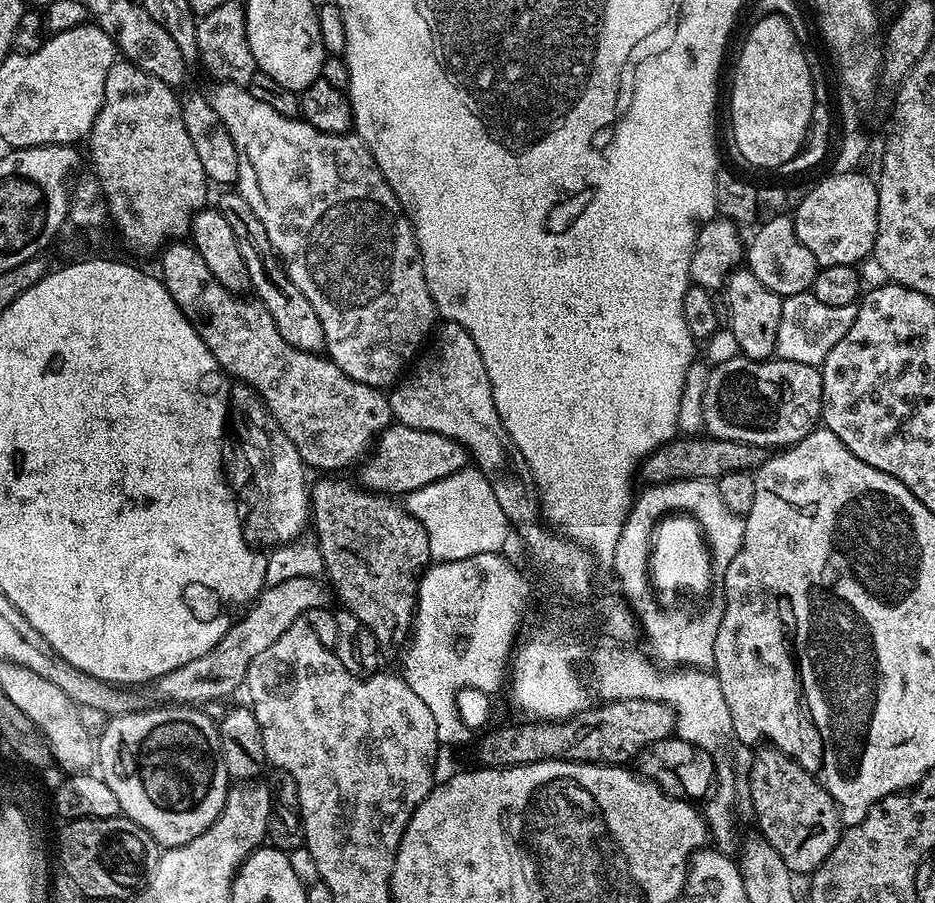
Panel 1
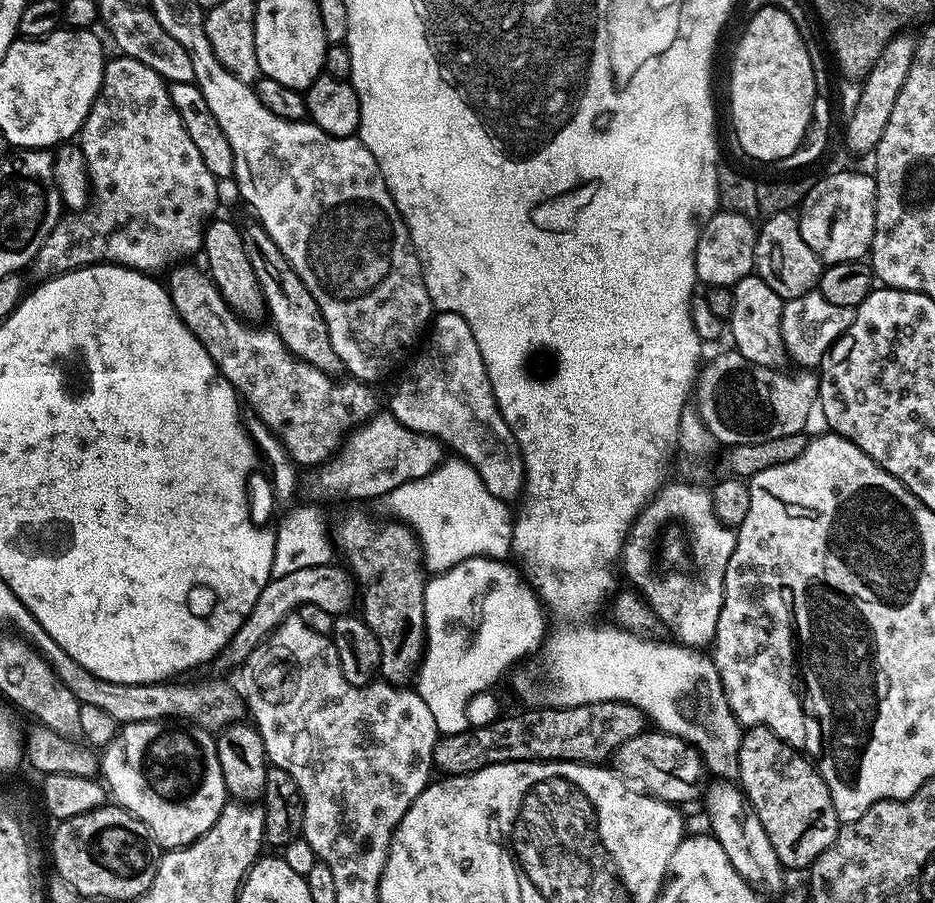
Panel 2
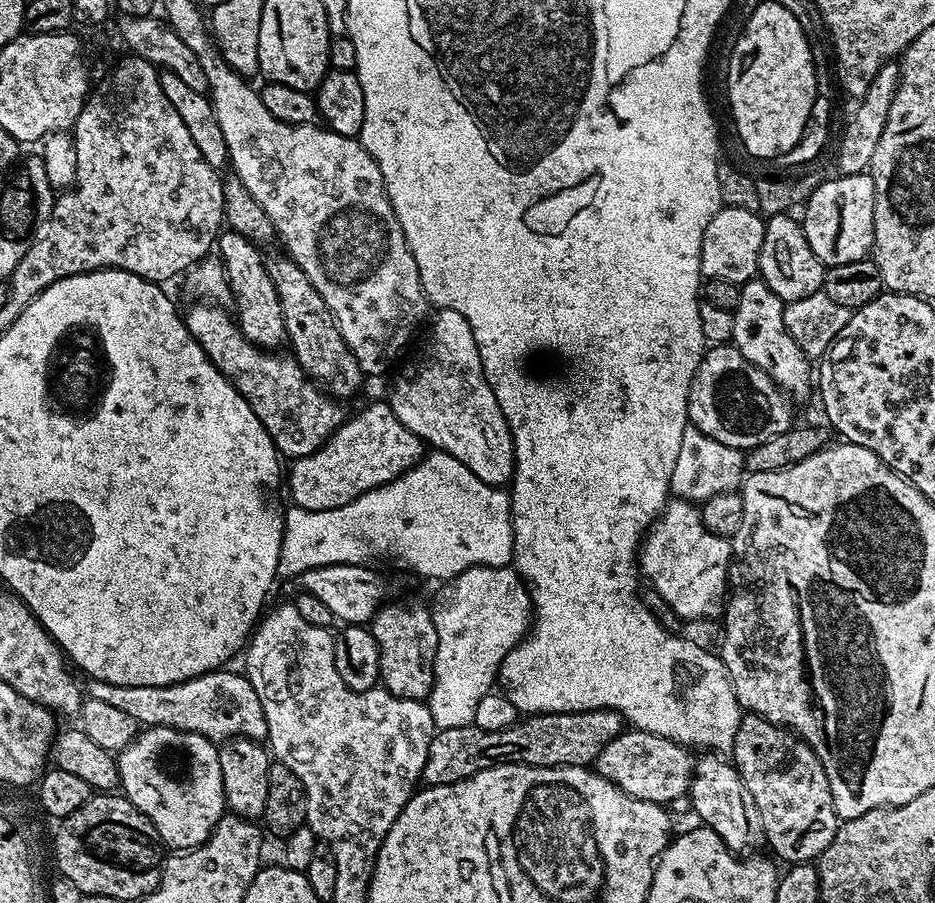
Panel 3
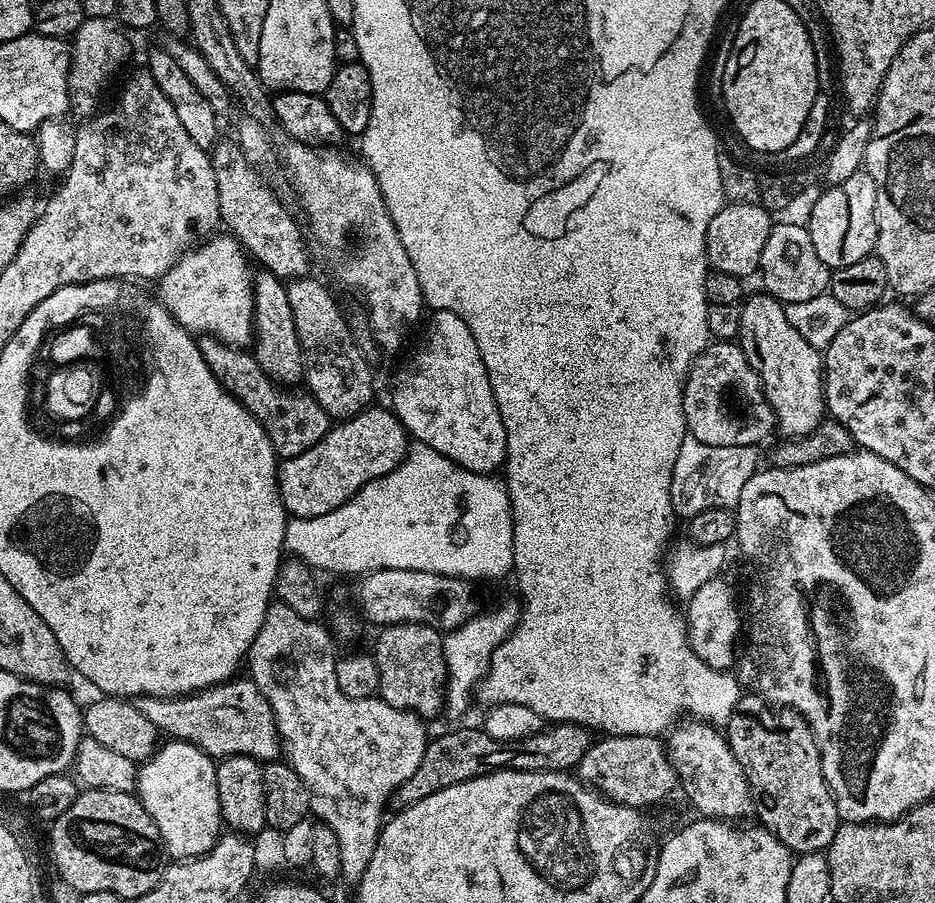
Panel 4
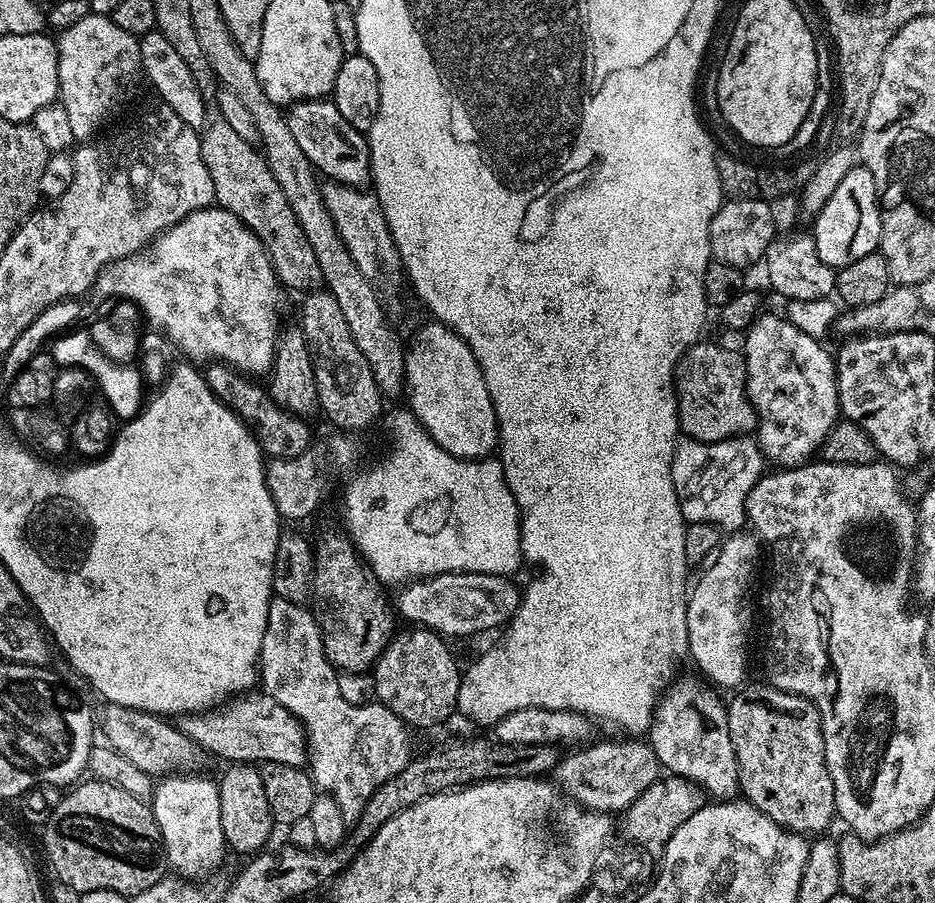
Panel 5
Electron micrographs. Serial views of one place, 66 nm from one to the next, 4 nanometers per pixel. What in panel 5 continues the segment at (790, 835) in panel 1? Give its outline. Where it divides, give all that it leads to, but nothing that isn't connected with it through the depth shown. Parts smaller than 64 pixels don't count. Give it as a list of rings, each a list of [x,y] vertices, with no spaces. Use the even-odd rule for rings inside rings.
[[[767,682],[750,684],[741,687],[735,693],[737,696],[732,701],[729,699],[726,704],[730,738],[734,742],[734,754],[738,758],[743,799],[749,800],[755,808],[762,810],[762,814],[766,814],[766,818],[778,822],[778,826],[782,826],[787,832],[799,832],[805,838],[827,833],[824,831],[831,826],[836,816],[836,799],[834,782],[826,766],[822,722],[816,705],[807,696],[778,690]]]

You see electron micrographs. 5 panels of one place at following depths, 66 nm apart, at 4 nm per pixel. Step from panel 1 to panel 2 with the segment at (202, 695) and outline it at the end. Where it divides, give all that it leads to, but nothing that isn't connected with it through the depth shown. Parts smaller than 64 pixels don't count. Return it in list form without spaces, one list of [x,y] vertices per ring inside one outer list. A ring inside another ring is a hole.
[[[339,563],[323,564],[322,566],[306,566],[306,570],[293,570],[291,574],[273,576],[267,586],[258,594],[258,602],[254,602],[254,610],[250,610],[242,626],[234,634],[230,643],[216,657],[215,667],[239,669],[250,658],[250,654],[259,644],[271,636],[272,632],[283,620],[299,613],[302,606],[319,606],[331,616],[338,617],[353,611],[358,600],[358,584],[347,567]]]

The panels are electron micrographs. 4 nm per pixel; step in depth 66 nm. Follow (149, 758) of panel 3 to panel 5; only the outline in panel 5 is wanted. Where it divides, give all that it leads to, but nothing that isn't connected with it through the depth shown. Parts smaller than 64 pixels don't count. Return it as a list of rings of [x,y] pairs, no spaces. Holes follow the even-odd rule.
[[[200,774],[165,775],[150,797],[150,807],[164,839],[167,867],[185,878],[200,878],[203,872],[218,867],[226,853],[219,783],[196,775]]]

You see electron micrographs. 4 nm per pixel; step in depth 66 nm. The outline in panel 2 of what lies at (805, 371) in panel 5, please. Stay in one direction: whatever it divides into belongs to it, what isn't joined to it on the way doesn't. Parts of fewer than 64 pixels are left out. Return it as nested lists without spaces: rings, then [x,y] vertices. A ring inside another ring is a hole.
[[[758,275],[747,276],[739,280],[732,288],[734,298],[734,310],[730,317],[730,332],[732,328],[732,340],[735,351],[742,354],[750,362],[767,368],[785,367],[784,360],[789,359],[788,351],[784,349],[782,338],[782,310],[784,301],[766,282]]]

